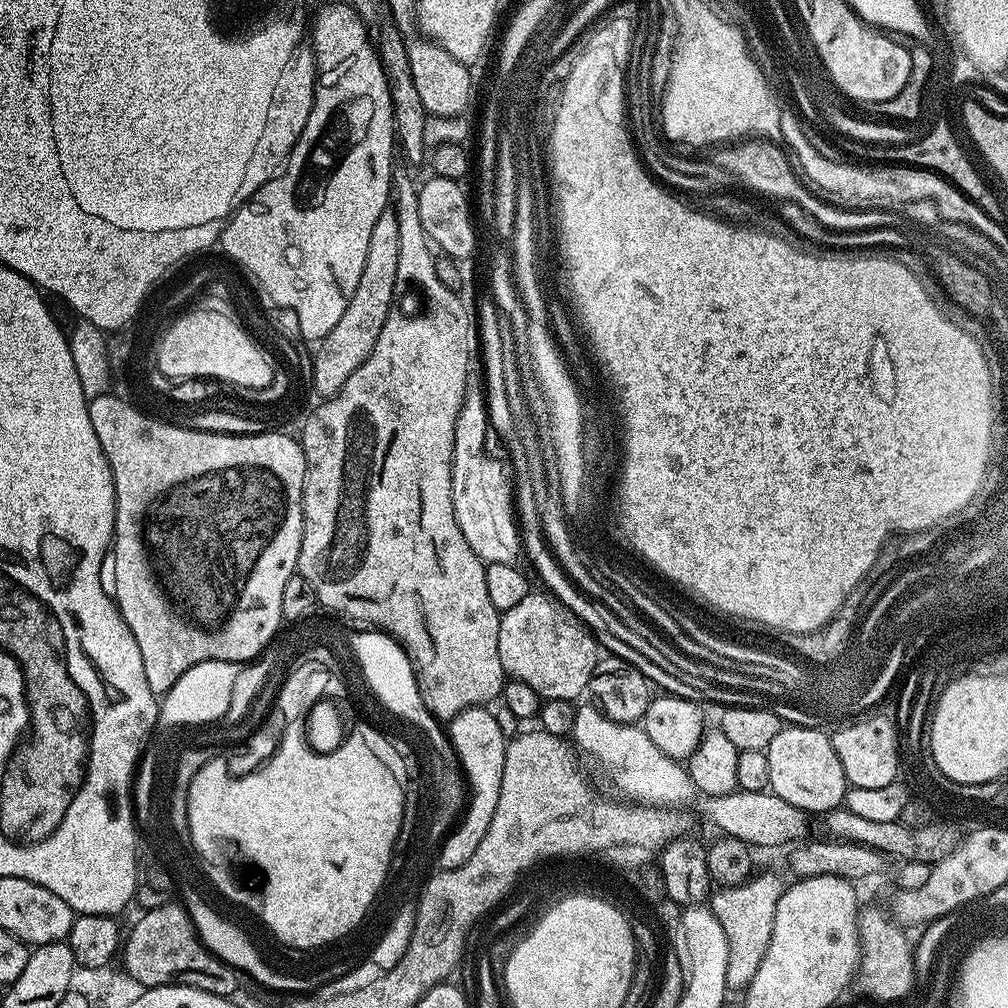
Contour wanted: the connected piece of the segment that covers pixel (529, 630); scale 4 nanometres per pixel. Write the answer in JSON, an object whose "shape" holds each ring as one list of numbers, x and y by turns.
{"shape":[[529,590,526,598,518,602,518,606,510,606,500,617,498,630,498,658,502,658,505,677,526,682,530,690,540,696,541,701,576,700,585,695,590,678,594,674,594,666,601,659,601,653,596,653,596,640,591,628,587,628,581,620,569,613,547,591]]}

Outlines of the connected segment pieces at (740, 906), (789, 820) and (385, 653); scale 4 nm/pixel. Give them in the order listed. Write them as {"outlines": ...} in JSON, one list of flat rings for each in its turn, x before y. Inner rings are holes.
{"outlines":[[[757,875,738,888,722,888,713,891,710,907,722,934,726,934,726,982,729,989,747,989,758,972,766,946,770,944,770,930,774,928,774,910,782,891,768,876]],[[739,790,715,797,711,801,712,820,725,833,725,837,746,842,753,849,780,848,809,839,809,813,798,806,790,806,786,798,778,798,771,790,766,792,741,792]],[[381,631,377,636,372,634,352,636,352,646,358,652,358,656,364,660,364,668,372,680,372,686,378,692,376,698,384,700,382,708,392,708,394,712,400,712,402,716,408,716,410,720,416,721,416,724,424,724,424,728,428,728,428,735,432,736,432,740,436,740,440,748,444,748,444,752,453,752,451,739,447,736,445,729,422,701,412,664,400,644,392,636]]]}

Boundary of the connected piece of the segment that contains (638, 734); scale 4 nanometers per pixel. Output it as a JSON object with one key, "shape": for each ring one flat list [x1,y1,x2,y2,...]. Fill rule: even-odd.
{"shape":[[581,703,576,712,576,721,571,721,571,739,581,749,597,756,599,763,610,770,619,770,630,778,637,792,647,793,664,799,665,797,677,798,685,795,690,781,683,763,670,759,650,738,645,734,643,727,629,724,615,724,613,720,605,717,599,708,591,703]]}

